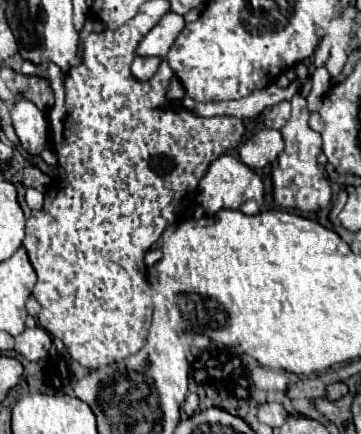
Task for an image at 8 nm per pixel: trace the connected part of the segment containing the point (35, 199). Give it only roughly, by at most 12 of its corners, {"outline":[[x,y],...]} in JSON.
{"outline":[[27,188],[25,202],[31,210],[43,206],[43,194]]}

